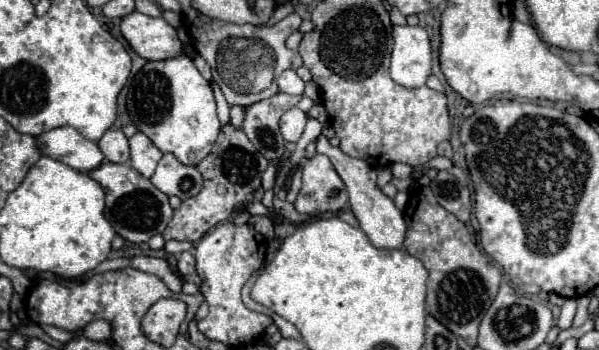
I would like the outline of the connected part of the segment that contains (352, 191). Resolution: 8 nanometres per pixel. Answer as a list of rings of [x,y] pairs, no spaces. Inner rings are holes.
[[[321,134],[317,138],[317,152],[329,156],[331,164],[335,166],[337,174],[341,176],[341,180],[347,186],[349,192],[349,206],[353,210],[353,214],[357,216],[361,230],[369,236],[371,244],[375,248],[403,248],[403,240],[405,240],[405,232],[407,232],[407,224],[403,220],[403,214],[397,210],[397,206],[393,204],[391,198],[387,198],[379,188],[377,188],[377,172],[373,166],[369,166],[365,160],[359,158],[351,158],[347,154],[343,154],[339,148],[331,146],[329,140]]]

